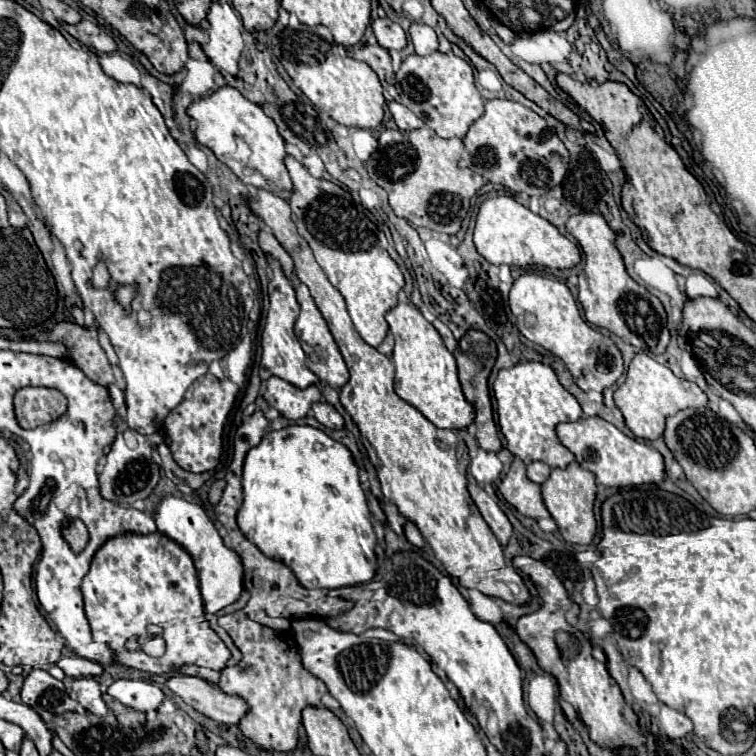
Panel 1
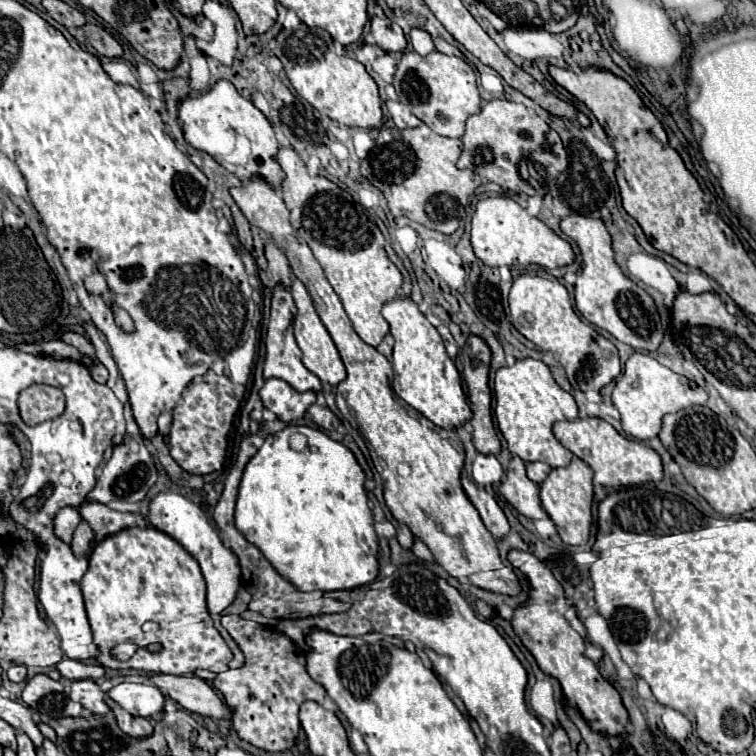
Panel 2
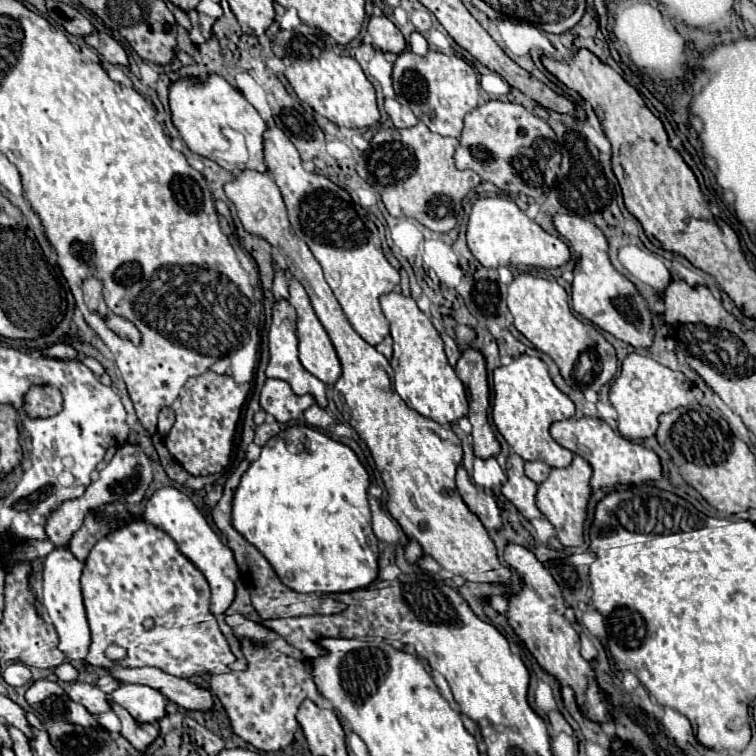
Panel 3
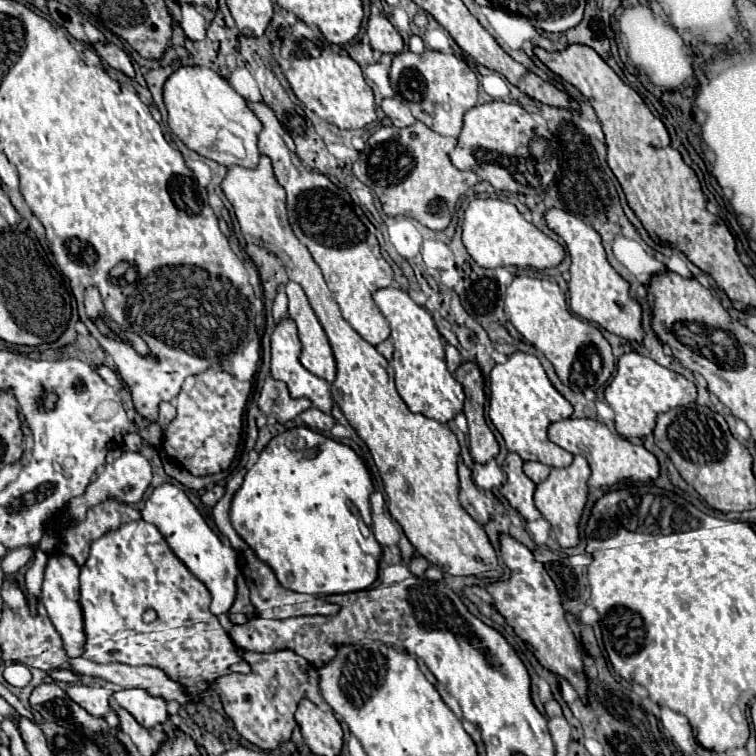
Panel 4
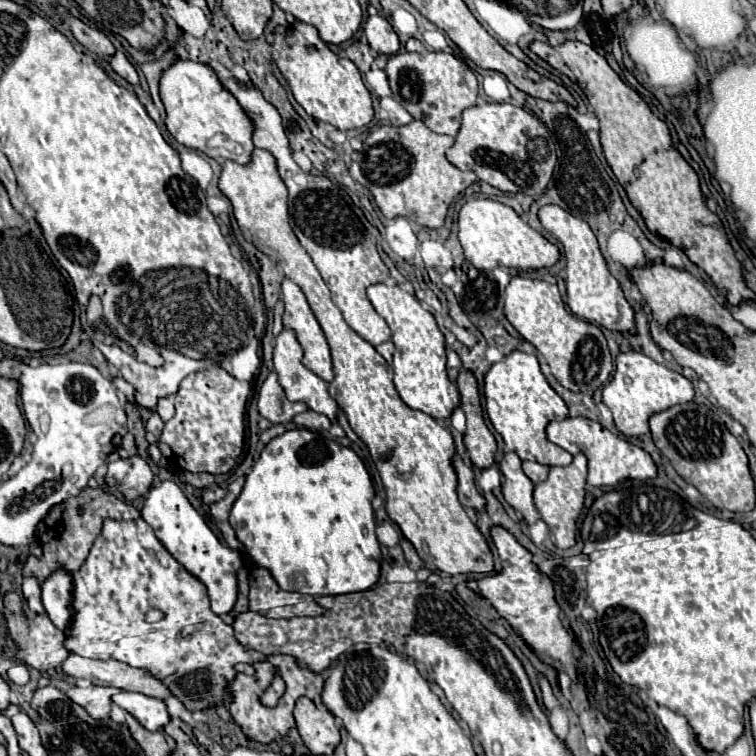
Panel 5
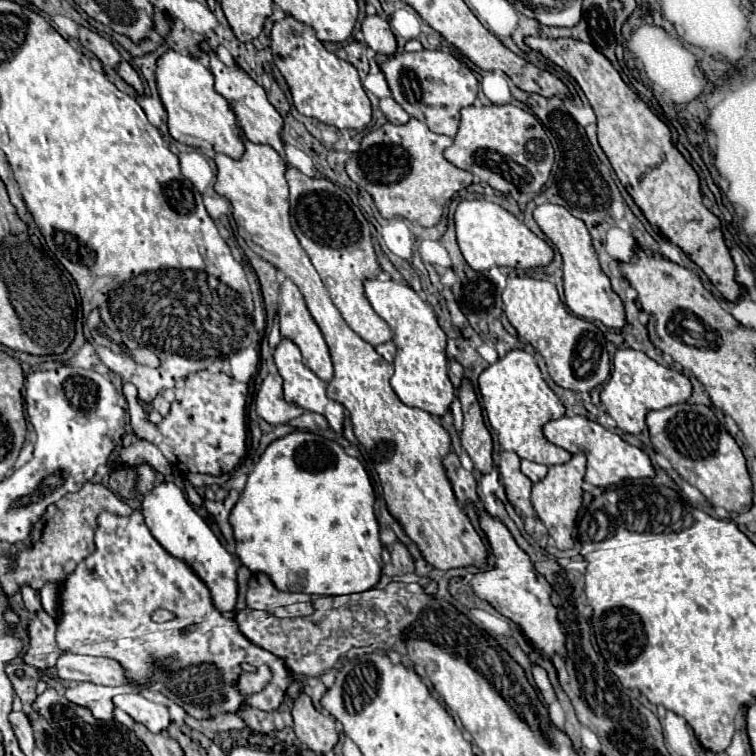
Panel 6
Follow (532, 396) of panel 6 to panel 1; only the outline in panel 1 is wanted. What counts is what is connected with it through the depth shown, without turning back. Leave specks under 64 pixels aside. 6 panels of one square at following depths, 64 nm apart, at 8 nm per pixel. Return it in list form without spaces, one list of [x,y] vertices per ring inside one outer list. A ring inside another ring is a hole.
[[[518,362],[508,370],[500,370],[494,380],[494,396],[498,404],[498,424],[506,436],[508,450],[524,464],[534,460],[546,462],[552,468],[566,468],[574,454],[564,448],[556,436],[556,424],[576,422],[582,408],[576,398],[562,388],[554,370],[542,362]]]

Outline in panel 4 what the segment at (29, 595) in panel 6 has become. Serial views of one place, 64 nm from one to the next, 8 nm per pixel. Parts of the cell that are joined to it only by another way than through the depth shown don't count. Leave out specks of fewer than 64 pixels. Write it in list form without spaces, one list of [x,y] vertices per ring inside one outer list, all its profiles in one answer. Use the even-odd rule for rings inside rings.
[[[34,546],[34,560],[24,576],[24,582],[27,592],[37,598],[41,594],[46,562],[48,562],[48,554],[38,550],[38,546]]]

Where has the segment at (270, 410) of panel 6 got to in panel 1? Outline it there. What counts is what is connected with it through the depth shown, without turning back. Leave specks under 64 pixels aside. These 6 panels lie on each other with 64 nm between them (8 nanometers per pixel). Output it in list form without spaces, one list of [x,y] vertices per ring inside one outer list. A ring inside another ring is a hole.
[[[270,378],[266,382],[264,400],[278,410],[288,420],[300,420],[308,414],[310,406],[320,400],[320,390],[316,386],[308,386],[306,390],[298,390],[290,386],[290,382],[282,378]]]

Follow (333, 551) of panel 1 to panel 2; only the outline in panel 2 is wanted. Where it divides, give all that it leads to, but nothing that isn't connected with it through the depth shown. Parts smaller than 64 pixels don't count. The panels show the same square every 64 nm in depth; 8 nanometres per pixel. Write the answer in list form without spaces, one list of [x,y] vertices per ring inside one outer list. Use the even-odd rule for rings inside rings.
[[[286,426],[284,430],[266,436],[262,448],[248,462],[238,488],[234,522],[244,538],[260,548],[266,560],[296,590],[352,590],[370,584],[378,576],[378,536],[374,532],[374,518],[368,508],[364,482],[364,470],[344,444],[310,426]],[[294,432],[304,434],[308,442],[300,452],[292,450],[288,442]]]

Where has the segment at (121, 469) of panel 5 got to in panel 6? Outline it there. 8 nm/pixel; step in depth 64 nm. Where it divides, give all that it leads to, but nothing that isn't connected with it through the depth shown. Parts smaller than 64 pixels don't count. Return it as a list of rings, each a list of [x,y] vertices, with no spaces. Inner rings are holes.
[[[138,466],[138,482],[136,482],[136,488],[140,494],[146,494],[152,490],[154,486],[154,480],[156,480],[156,474],[150,466]]]

